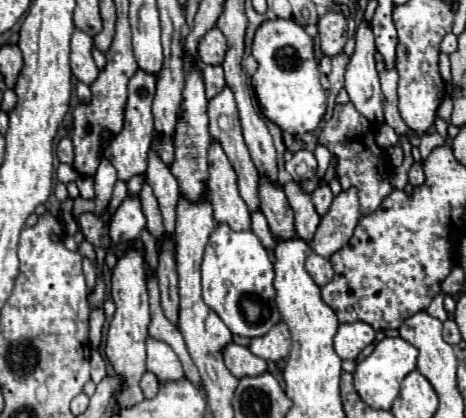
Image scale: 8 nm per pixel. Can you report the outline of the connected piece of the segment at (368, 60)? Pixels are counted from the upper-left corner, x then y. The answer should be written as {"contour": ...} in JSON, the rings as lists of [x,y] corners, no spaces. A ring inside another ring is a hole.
{"contour":[[[367,20],[355,32],[355,52],[347,62],[345,90],[355,108],[373,124],[383,124],[383,94],[375,68],[375,36]]]}

